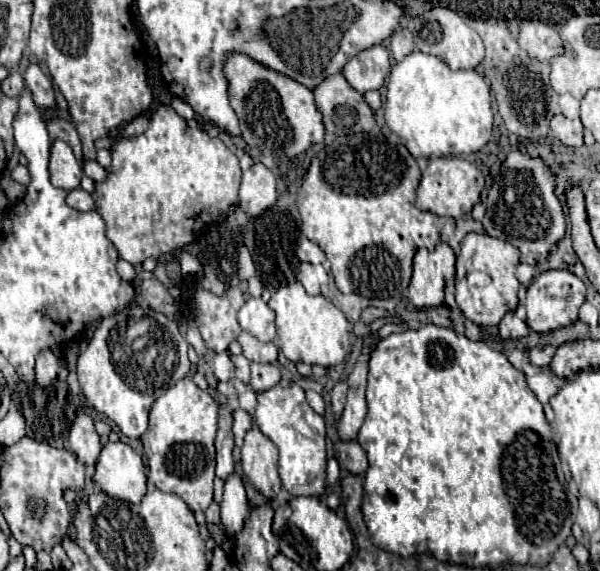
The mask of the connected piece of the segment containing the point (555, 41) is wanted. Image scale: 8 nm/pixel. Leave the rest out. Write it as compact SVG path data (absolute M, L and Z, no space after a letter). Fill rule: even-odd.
M523 21L519 33L519 45L529 53L529 57L539 61L549 61L563 53L561 37L555 27L541 21Z

